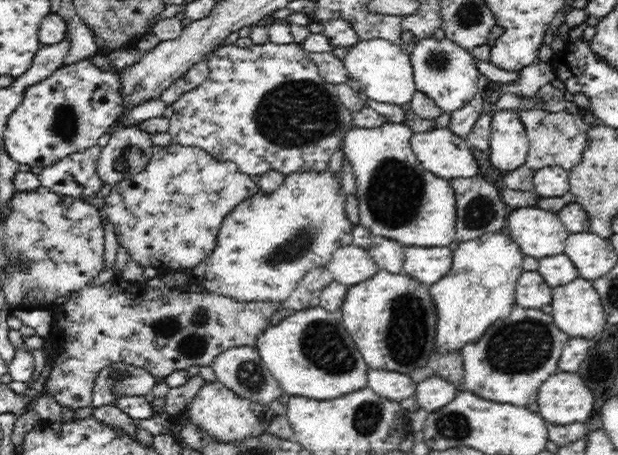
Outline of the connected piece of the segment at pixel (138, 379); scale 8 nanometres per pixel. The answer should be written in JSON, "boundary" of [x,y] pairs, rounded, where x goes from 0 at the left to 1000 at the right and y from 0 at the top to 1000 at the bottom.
{"boundary":[[[201,798],[175,802],[159,820],[149,846],[149,895],[181,890],[201,870],[233,870],[244,864],[252,833],[233,811]]]}

